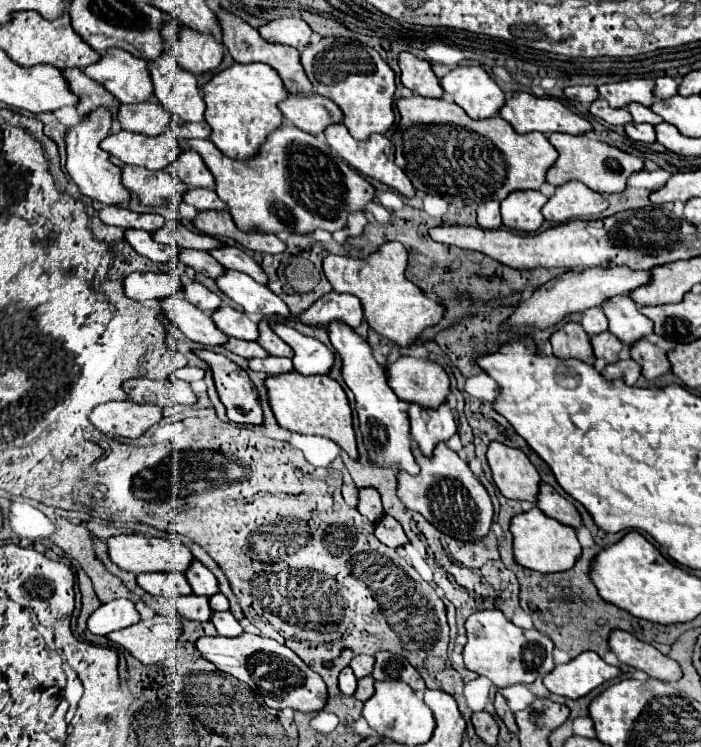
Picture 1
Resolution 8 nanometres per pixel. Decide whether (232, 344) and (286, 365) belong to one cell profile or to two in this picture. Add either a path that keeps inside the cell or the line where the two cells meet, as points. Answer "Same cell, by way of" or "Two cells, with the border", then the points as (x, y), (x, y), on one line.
Two cells, with the border (249, 360), (256, 358), (264, 359), (270, 356)

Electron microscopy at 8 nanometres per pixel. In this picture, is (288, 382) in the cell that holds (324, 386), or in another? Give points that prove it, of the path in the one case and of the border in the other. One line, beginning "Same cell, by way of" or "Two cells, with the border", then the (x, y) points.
Same cell, by way of (306, 393)

